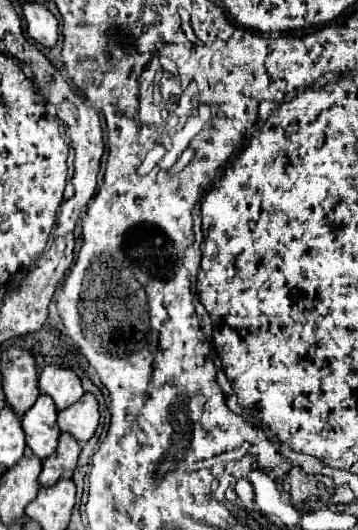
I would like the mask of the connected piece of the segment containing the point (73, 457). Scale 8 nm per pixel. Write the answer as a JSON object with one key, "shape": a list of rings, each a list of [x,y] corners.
{"shape":[[[60,434],[56,454],[42,460],[42,472],[38,476],[38,484],[54,486],[58,478],[62,478],[62,474],[66,472],[72,474],[76,468],[78,456],[80,456],[80,444],[70,434]]]}

